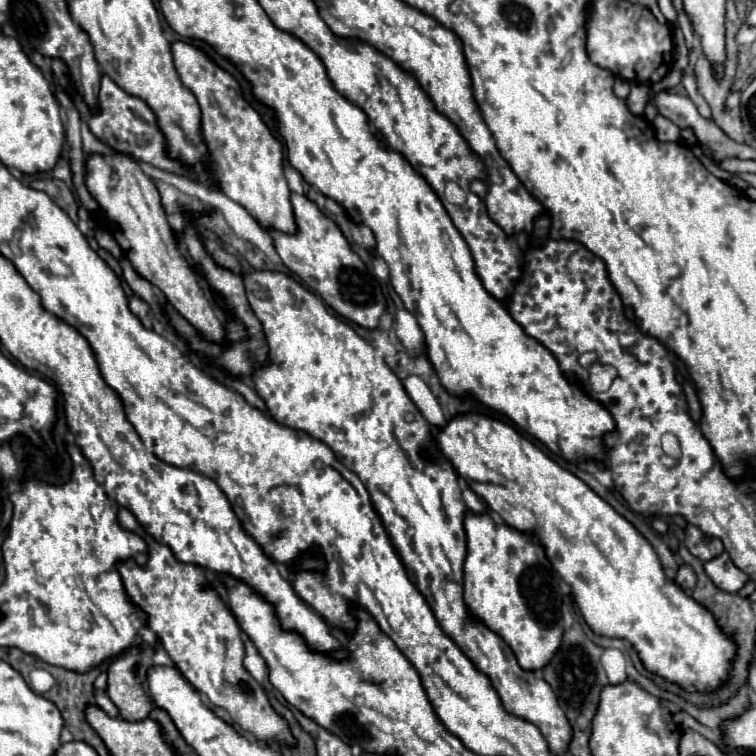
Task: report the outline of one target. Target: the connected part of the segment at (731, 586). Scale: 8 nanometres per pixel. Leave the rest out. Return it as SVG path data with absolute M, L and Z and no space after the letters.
M725 552L721 556L705 562L705 572L713 580L713 584L725 592L737 592L749 580L749 576L745 572L741 572L741 570L737 570L737 566L733 566L733 560Z

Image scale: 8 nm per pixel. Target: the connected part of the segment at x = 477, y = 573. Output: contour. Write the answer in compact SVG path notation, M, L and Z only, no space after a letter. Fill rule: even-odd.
M467 512L463 526L469 550L465 560L465 602L471 614L511 646L523 670L543 668L557 652L563 636L557 576L543 546L529 532L495 524L487 512Z

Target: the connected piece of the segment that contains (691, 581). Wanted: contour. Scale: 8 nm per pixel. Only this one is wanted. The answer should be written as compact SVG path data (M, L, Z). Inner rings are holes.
M685 564L685 566L679 568L679 572L677 572L677 576L675 576L675 582L677 582L685 592L691 592L693 586L695 586L695 582L697 582L697 578L695 578L695 572Z

